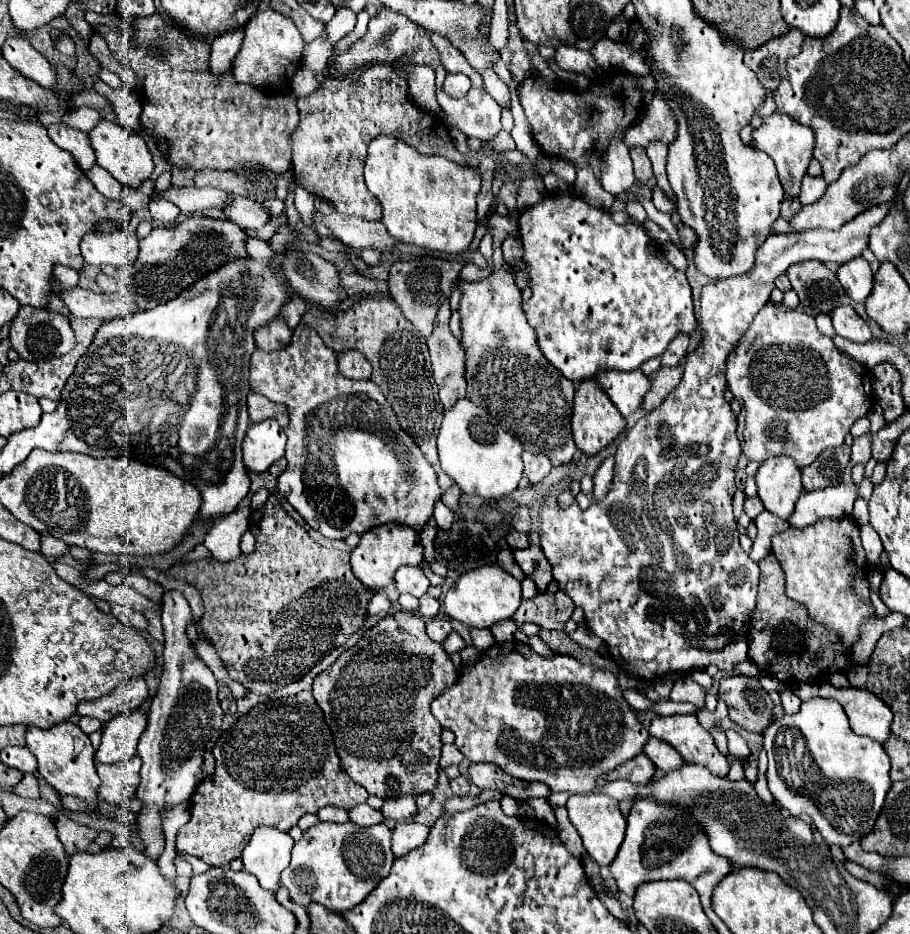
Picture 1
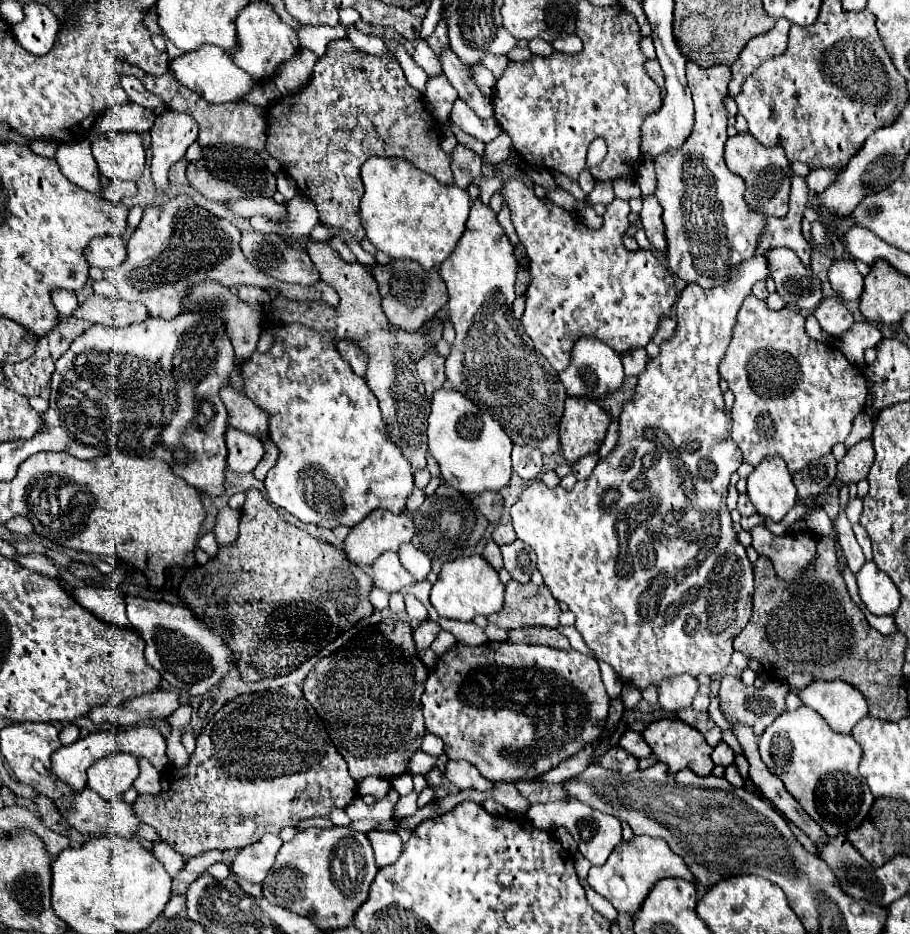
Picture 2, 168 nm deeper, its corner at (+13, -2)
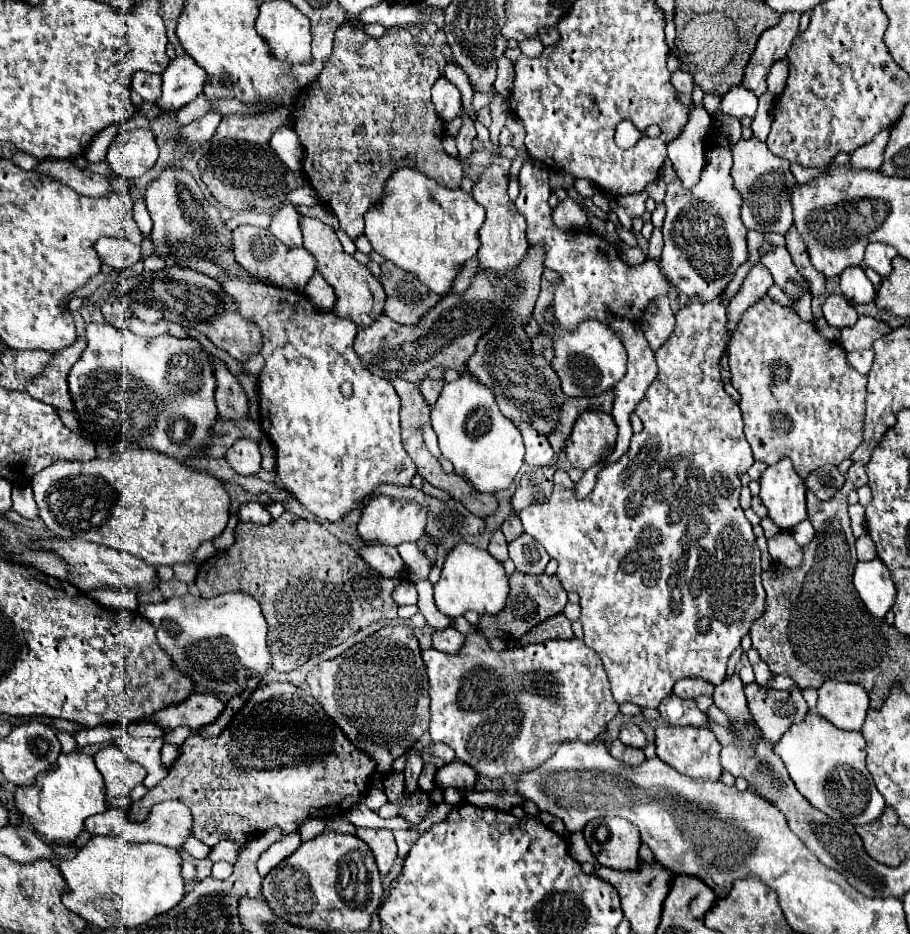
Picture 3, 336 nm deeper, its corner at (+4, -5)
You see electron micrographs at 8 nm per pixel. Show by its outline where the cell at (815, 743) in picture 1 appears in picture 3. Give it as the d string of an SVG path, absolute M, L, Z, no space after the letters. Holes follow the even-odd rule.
M809 712L805 722L791 726L775 744L797 790L821 812L853 824L869 824L883 814L885 800L865 768L865 738L859 732L837 730L817 712Z

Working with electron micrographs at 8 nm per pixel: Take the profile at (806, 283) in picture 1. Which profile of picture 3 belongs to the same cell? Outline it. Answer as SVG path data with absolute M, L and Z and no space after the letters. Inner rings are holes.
M763 242L759 248L761 264L771 272L775 284L793 300L797 300L803 292L807 292L807 282L797 272L795 264L791 262L791 256L787 248L783 246L771 246L769 242Z

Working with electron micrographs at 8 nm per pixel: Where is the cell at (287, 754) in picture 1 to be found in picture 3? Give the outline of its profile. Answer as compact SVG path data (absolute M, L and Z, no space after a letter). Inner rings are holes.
M273 682L273 684L265 684L265 686L257 688L257 690L253 692L253 698L249 698L249 702L233 716L233 722L231 722L219 736L215 736L215 738L203 738L203 736L197 734L197 730L193 730L193 732L189 734L189 738L181 744L181 748L179 748L179 758L177 758L177 762L169 768L167 778L163 778L161 784L157 784L155 788L151 788L143 800L135 802L135 804L133 804L133 812L137 814L137 806L143 806L143 802L145 802L145 806L153 806L153 804L163 802L163 800L181 800L181 802L185 802L185 804L191 808L191 814L193 814L193 836L195 836L197 840L201 840L203 844L207 844L207 846L211 846L211 848L213 848L217 842L221 842L221 840L233 840L233 842L245 844L245 842L249 842L253 836L263 834L265 830L269 830L269 828L273 828L273 826L281 826L285 832L293 832L293 830L297 830L297 828L299 828L305 820L309 820L309 818L343 816L353 804L357 804L357 802L361 800L361 794L365 792L367 780L369 780L369 776L373 776L375 766L377 766L375 760L373 760L369 754L365 754L363 750L359 750L357 746L353 746L353 744L349 742L349 738L341 732L341 728L333 722L333 718L329 718L329 716L325 714L325 710L315 702L313 696L309 696L305 690L301 690L301 688L293 686L293 684Z

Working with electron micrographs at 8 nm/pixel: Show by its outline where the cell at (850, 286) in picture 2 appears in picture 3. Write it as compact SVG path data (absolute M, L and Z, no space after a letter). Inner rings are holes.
M861 266L845 268L843 274L839 276L839 284L843 296L853 304L869 304L875 300L875 286L871 284Z

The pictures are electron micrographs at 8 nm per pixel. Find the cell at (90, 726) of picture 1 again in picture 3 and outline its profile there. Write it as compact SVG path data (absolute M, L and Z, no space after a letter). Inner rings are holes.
M57 732L57 738L61 742L61 752L63 754L69 754L69 752L73 752L77 748L77 742L69 732Z

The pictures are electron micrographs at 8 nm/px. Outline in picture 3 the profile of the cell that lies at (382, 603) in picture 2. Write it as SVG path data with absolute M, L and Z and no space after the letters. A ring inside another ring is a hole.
M403 580L403 582L395 588L393 598L395 598L395 602L399 602L399 604L417 604L417 590L415 590L415 586L413 586L409 580Z

